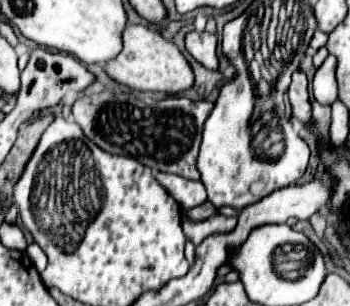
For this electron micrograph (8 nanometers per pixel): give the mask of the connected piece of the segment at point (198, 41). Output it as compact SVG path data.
M191 31L187 33L185 37L185 45L187 45L187 51L207 69L211 71L217 71L219 69L219 59L217 59L217 37L211 35L211 33L197 33L197 31Z

